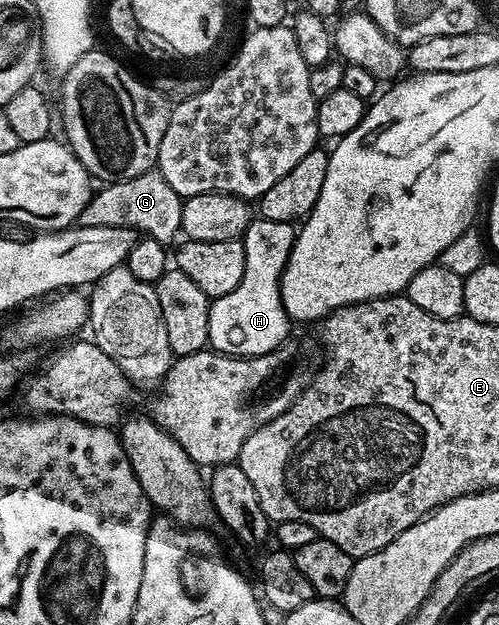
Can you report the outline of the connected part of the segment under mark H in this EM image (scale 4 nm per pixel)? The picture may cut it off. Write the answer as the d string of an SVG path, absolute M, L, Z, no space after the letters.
M256 216L249 222L247 231L241 240L244 243L245 271L239 287L227 295L214 298L210 302L208 313L208 337L210 348L214 352L225 353L233 357L258 357L269 354L290 338L289 329L293 327L286 308L283 307L280 279L289 262L294 247L296 226L292 222L267 219Z

